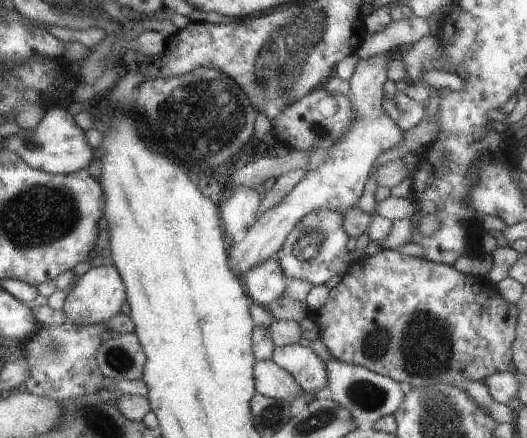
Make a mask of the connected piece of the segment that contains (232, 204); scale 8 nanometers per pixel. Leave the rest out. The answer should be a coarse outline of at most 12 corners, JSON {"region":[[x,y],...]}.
{"region":[[259,188],[233,190],[218,204],[228,244],[259,212]]}

